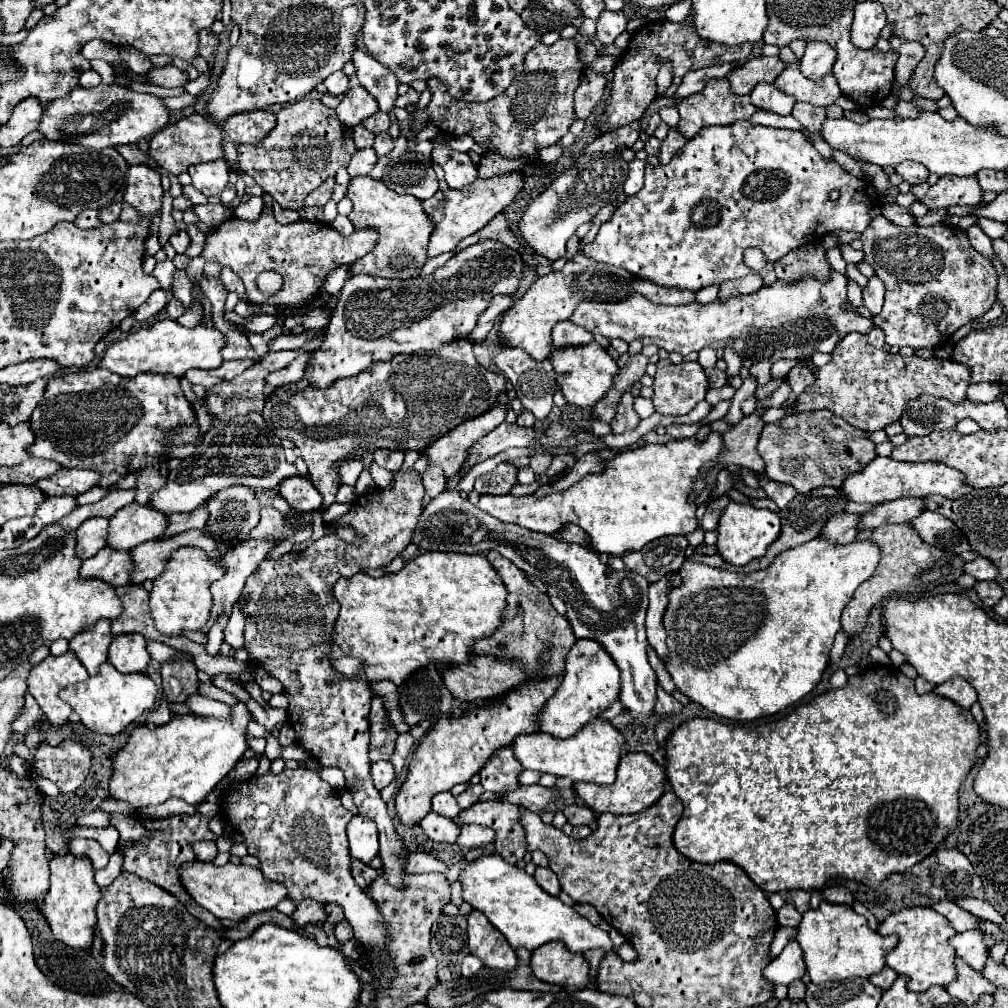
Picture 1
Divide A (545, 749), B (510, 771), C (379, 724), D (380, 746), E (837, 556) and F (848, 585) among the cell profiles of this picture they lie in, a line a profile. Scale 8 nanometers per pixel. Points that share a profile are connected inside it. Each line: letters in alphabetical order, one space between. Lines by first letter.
A
B
C D
E F

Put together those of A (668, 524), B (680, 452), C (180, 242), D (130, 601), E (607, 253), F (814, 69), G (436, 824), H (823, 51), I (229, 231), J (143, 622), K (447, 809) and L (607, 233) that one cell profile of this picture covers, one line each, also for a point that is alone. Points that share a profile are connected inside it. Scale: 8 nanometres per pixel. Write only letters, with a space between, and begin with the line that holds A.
A B
C
D J
E L
F H
G
I
K

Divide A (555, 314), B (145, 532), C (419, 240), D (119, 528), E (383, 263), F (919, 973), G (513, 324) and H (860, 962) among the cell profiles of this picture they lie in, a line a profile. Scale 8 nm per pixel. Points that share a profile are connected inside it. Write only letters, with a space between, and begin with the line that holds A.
A G
B D
C E
F
H

